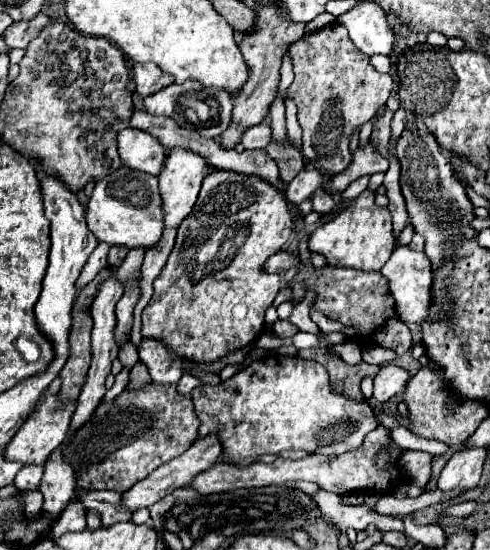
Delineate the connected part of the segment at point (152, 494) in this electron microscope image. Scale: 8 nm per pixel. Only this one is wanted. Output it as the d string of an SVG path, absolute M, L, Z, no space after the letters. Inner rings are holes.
M210 433L202 439L198 439L180 457L176 457L174 461L168 461L166 465L160 465L154 473L150 473L150 477L146 477L144 481L138 481L138 485L134 485L130 489L130 493L122 495L122 501L126 501L126 505L130 505L130 509L142 509L142 507L150 505L152 501L160 501L162 497L166 497L166 493L172 493L178 487L188 487L198 473L210 469L218 461L220 453L222 453L222 445L220 445L220 439L218 439L218 433Z

